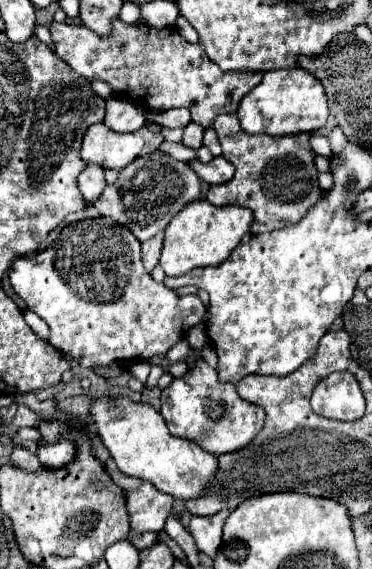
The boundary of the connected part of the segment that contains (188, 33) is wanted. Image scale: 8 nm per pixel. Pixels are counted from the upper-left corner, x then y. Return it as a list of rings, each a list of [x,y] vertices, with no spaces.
[[[178,16],[176,28],[178,28],[178,32],[180,32],[180,34],[190,42],[190,44],[198,44],[198,32],[194,32],[194,28],[188,24],[188,20],[186,20],[186,18]]]

